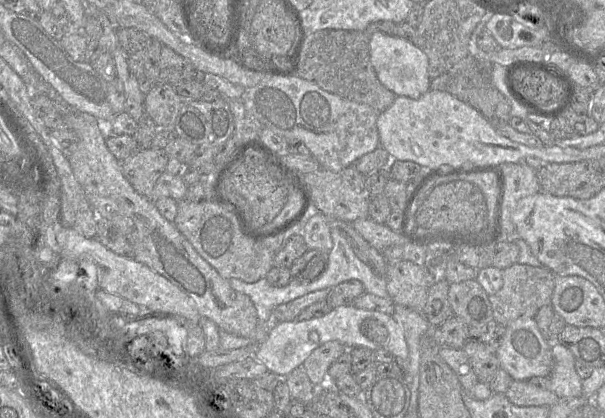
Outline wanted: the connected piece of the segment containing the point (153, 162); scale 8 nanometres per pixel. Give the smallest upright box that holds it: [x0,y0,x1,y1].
[121,149,168,197]

